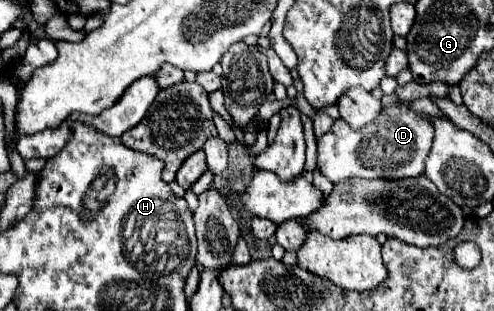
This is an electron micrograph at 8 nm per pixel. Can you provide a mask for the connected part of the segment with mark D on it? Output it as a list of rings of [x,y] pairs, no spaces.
[[[403,105],[381,109],[375,123],[361,129],[351,129],[343,119],[335,119],[333,127],[317,139],[317,169],[331,183],[347,177],[405,179],[423,175],[423,163],[431,149],[431,127],[425,119],[427,115],[409,111]]]

